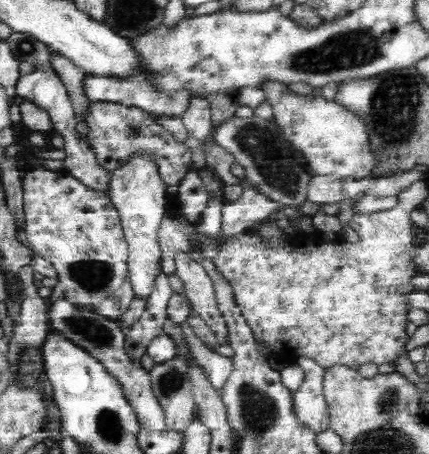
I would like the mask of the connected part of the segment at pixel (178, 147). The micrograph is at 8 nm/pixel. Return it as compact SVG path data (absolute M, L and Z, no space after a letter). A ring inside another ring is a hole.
M91 102L88 107L88 124L90 124L90 140L92 140L92 151L94 151L98 164L105 170L114 171L123 160L137 154L140 151L152 152L156 156L158 162L158 171L160 177L166 185L180 185L180 182L190 171L198 168L194 166L192 150L184 142L175 138L167 129L160 127L153 122L153 116L150 113L142 111L138 107L124 107L115 103Z

